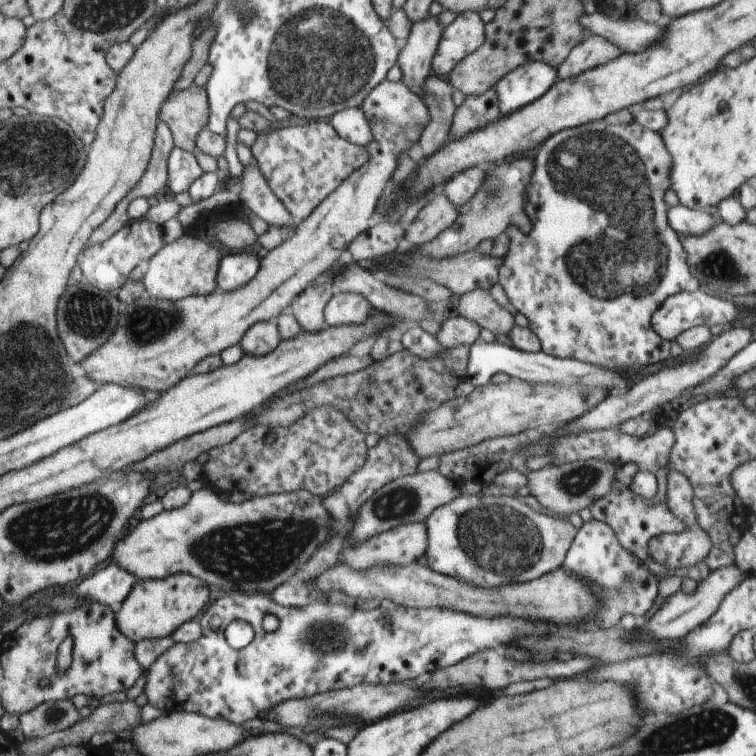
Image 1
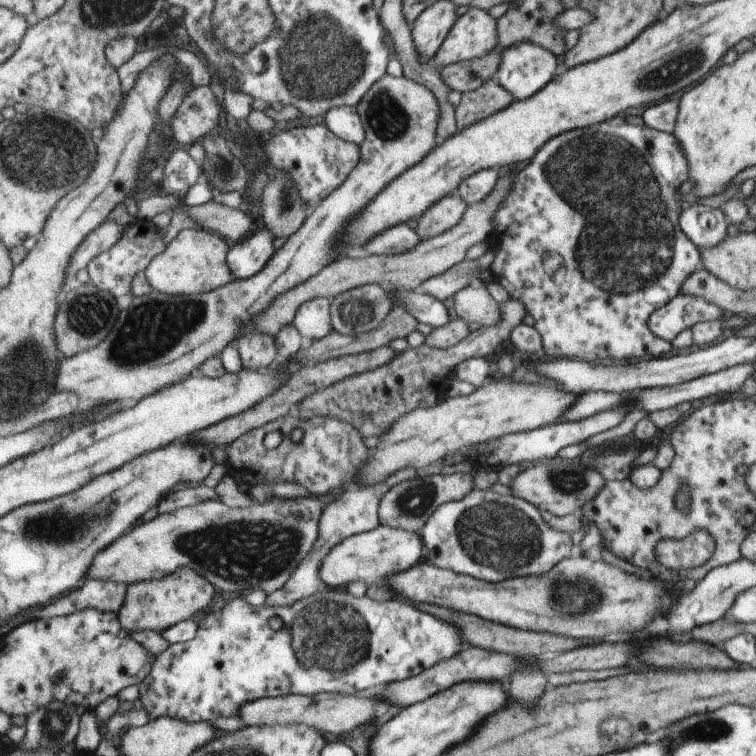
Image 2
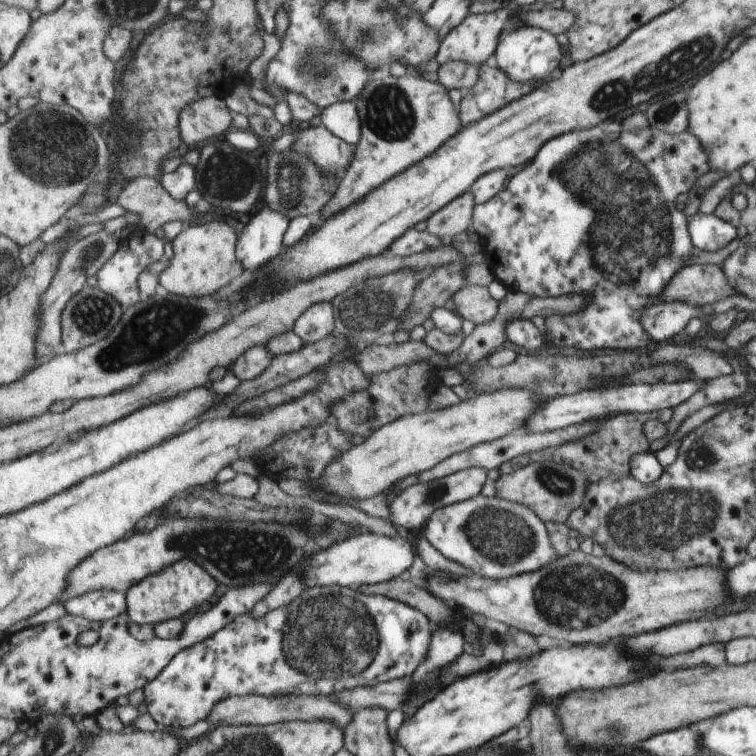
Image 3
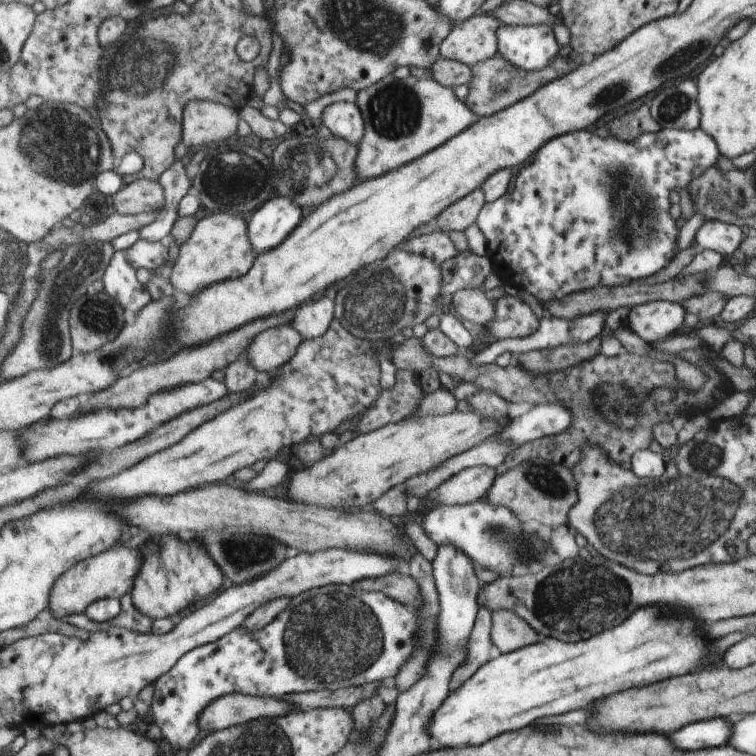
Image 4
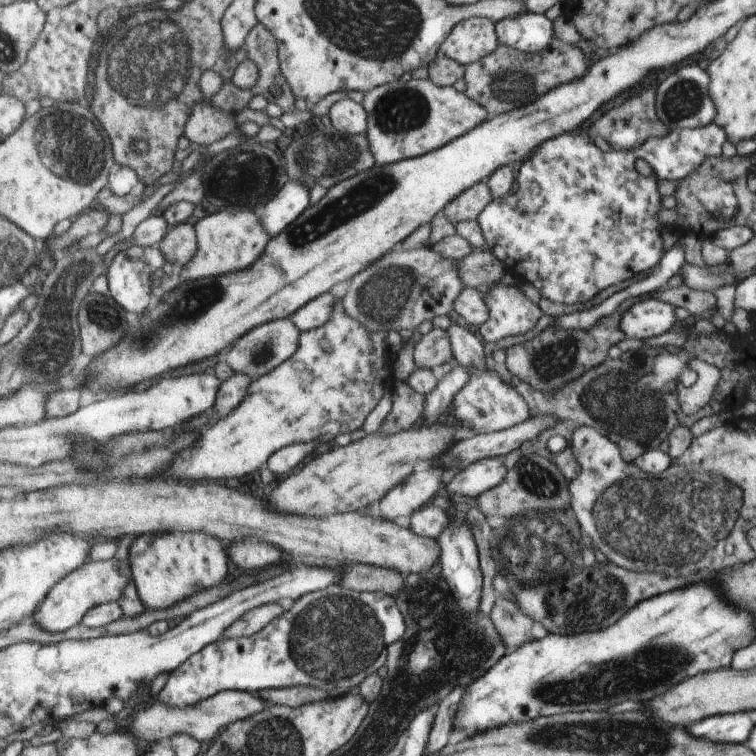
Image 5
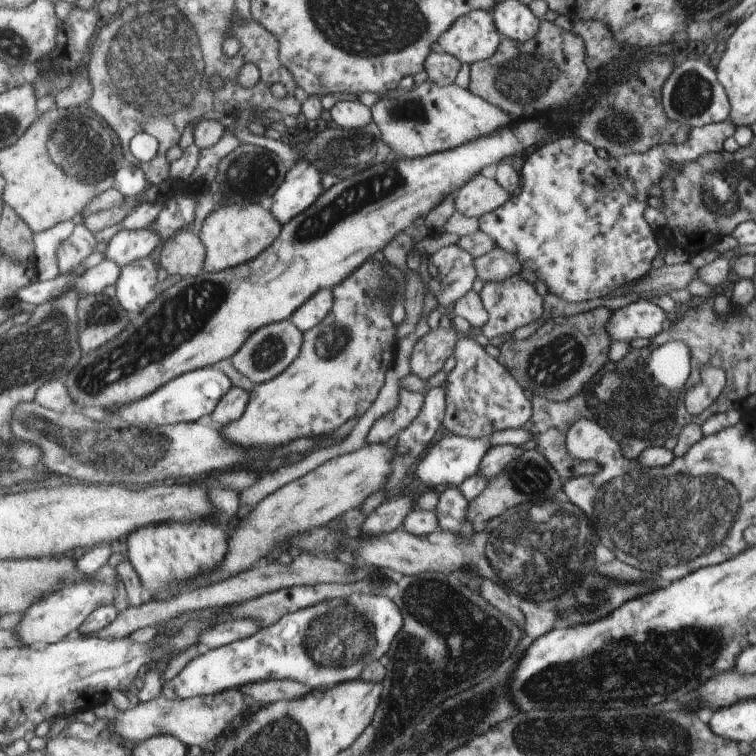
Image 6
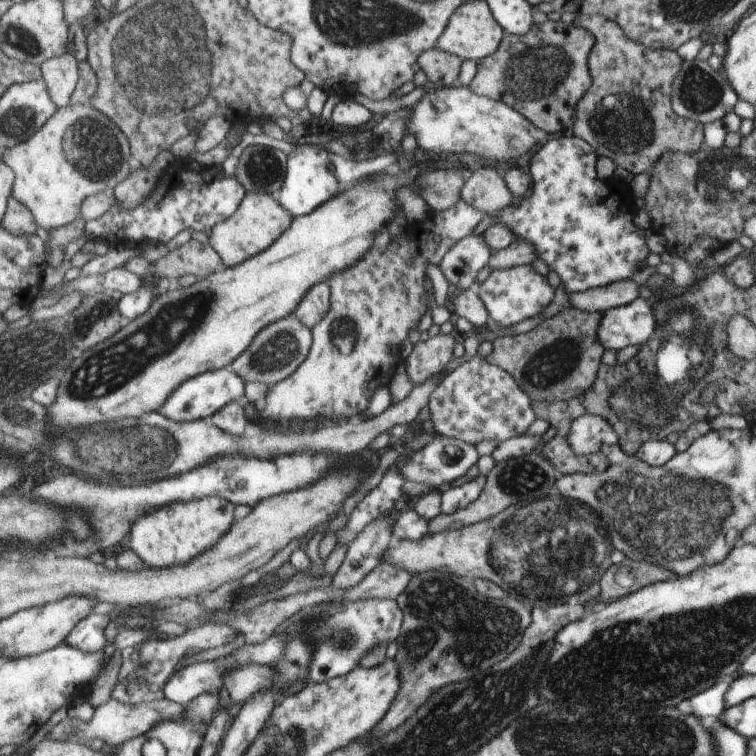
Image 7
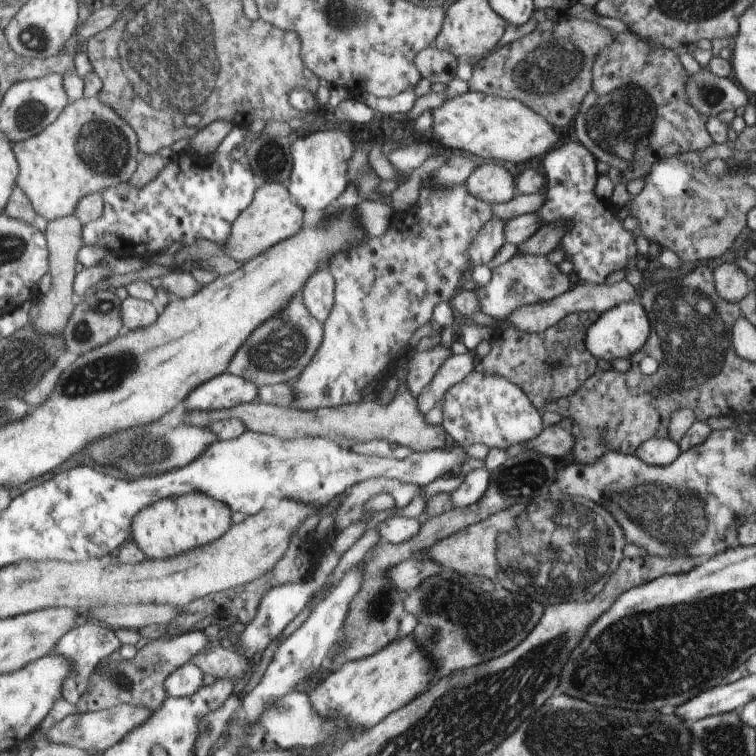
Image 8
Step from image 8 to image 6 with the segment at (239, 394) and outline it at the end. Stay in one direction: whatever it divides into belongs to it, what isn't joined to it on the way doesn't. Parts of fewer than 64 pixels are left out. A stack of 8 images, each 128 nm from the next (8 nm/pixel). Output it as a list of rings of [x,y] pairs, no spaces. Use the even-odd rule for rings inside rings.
[[[209,367],[194,369],[173,378],[167,384],[156,389],[153,393],[147,394],[137,402],[119,405],[116,410],[111,409],[109,412],[101,412],[101,414],[95,414],[95,417],[103,420],[103,418],[107,418],[107,414],[116,414],[119,419],[133,425],[147,422],[156,426],[193,423],[199,417],[210,414],[221,396],[226,394],[231,386],[230,381],[220,369],[213,370]]]

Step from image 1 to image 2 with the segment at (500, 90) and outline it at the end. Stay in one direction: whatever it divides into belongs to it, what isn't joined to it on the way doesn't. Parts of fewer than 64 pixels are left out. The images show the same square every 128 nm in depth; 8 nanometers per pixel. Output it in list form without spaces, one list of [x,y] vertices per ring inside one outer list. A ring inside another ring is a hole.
[[[520,43],[502,51],[501,65],[498,67],[495,79],[513,95],[514,101],[526,100],[534,97],[539,90],[545,88],[553,80],[553,72],[557,62],[553,53],[533,43]]]

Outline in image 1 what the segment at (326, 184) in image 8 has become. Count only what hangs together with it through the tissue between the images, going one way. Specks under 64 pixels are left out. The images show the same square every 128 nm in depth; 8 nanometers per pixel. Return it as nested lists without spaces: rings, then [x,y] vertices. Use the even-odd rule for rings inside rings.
[[[242,252],[240,254],[226,255],[221,258],[216,283],[216,290],[233,292],[254,278],[260,270],[262,258],[258,254]]]

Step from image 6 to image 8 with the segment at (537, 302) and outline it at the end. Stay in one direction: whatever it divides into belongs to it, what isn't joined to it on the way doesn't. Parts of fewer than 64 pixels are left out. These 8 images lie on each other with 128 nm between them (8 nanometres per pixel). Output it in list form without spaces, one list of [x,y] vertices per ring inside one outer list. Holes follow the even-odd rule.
[[[514,254],[507,262],[496,266],[491,272],[491,278],[485,286],[477,287],[475,298],[479,304],[479,312],[491,316],[498,322],[507,318],[507,314],[519,306],[546,301],[569,289],[569,280],[560,272],[556,265],[547,261],[546,256]]]

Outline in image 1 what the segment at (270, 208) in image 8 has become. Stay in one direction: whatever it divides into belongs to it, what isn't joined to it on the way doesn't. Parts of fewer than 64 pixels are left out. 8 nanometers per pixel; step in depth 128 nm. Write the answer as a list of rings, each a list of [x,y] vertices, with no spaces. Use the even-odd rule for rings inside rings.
[[[183,233],[177,240],[163,246],[158,253],[147,262],[147,270],[141,278],[144,295],[155,300],[175,302],[192,295],[206,296],[213,293],[218,284],[216,278],[221,262],[221,254],[191,233]]]

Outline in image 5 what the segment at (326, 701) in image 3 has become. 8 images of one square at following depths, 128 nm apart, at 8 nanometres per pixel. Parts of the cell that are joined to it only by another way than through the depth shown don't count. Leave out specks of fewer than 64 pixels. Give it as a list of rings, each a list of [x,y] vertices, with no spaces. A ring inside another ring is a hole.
[[[230,691],[220,692],[194,706],[179,709],[167,707],[166,704],[153,700],[151,706],[138,710],[132,718],[131,732],[136,739],[145,742],[166,742],[176,733],[189,735],[198,742],[205,742],[205,740],[213,738],[221,728],[231,725],[233,720],[243,721],[262,712],[263,702],[257,696],[251,696],[251,693]]]

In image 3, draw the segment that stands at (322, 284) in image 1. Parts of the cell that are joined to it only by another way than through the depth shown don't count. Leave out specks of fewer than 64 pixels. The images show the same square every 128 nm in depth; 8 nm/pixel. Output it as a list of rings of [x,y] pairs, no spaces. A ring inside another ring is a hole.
[[[326,301],[315,303],[299,316],[293,332],[303,344],[318,342],[333,332],[334,318],[331,316],[331,306]]]

